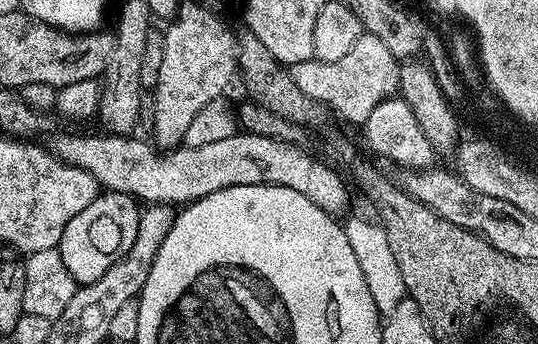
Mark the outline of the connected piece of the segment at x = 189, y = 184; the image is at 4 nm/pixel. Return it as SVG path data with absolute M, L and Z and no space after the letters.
M239 130L234 136L206 146L160 150L154 143L134 140L136 137L131 134L102 135L69 136L63 132L52 138L49 151L70 168L93 174L106 191L134 196L136 201L148 205L186 206L193 200L204 200L209 194L238 184L285 186L297 194L305 194L309 202L332 214L339 214L347 204L347 188L342 178L329 165L306 156L302 147L287 144L284 140L270 140Z

